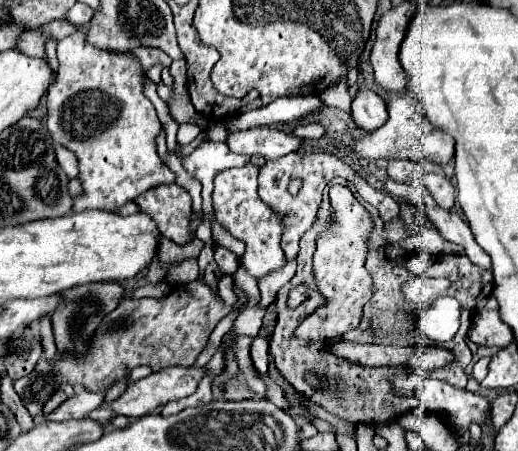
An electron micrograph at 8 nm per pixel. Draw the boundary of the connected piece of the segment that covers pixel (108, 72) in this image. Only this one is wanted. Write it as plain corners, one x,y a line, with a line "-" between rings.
85,23
67,39
61,39
57,45
59,57
59,73
55,83
49,87
47,95
47,129
51,137
59,141
63,147
73,151
79,159
79,179
83,183
83,197
75,199
73,211
85,209
103,209
113,211
151,187
161,183
175,183
175,173
163,165
157,155
155,137
161,131
161,123
157,119
153,103
143,95
143,77
141,65
131,55
109,55
103,49
97,49
87,43
89,25

